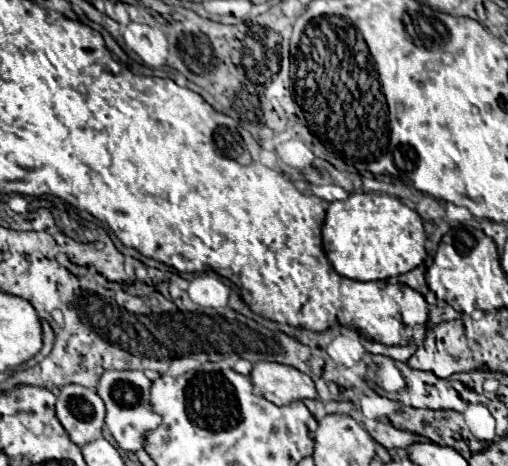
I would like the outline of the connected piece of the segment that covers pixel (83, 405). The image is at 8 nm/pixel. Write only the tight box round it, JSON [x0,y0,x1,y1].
[56,385,106,445]

